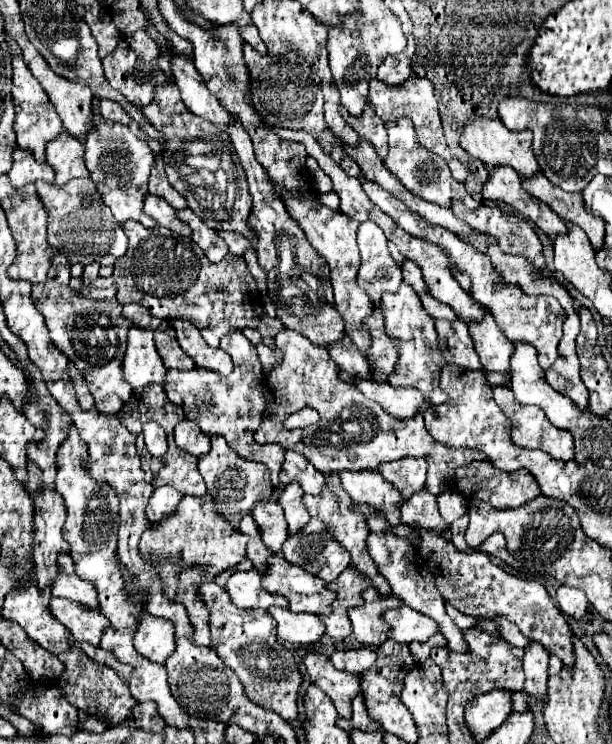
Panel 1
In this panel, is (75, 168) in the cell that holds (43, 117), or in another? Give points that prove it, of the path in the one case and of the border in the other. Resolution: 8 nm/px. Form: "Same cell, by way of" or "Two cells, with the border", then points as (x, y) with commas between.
Two cells, with the border (46, 163), (46, 146), (53, 139), (58, 138), (58, 136), (60, 134), (63, 134), (65, 131)

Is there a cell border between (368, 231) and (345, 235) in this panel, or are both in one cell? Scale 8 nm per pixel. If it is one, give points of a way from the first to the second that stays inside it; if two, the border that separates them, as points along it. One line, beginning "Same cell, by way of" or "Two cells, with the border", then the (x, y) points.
Two cells, with the border (361, 223), (358, 228), (358, 248), (361, 264), (357, 273), (357, 283), (372, 299), (374, 310)

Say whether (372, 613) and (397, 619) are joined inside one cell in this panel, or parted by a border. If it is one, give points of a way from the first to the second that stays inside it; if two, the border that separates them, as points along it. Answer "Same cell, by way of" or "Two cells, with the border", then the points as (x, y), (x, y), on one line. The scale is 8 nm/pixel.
Two cells, with the border (387, 639), (389, 626), (388, 623), (383, 619), (383, 613), (386, 610), (400, 608), (400, 606), (403, 605)

